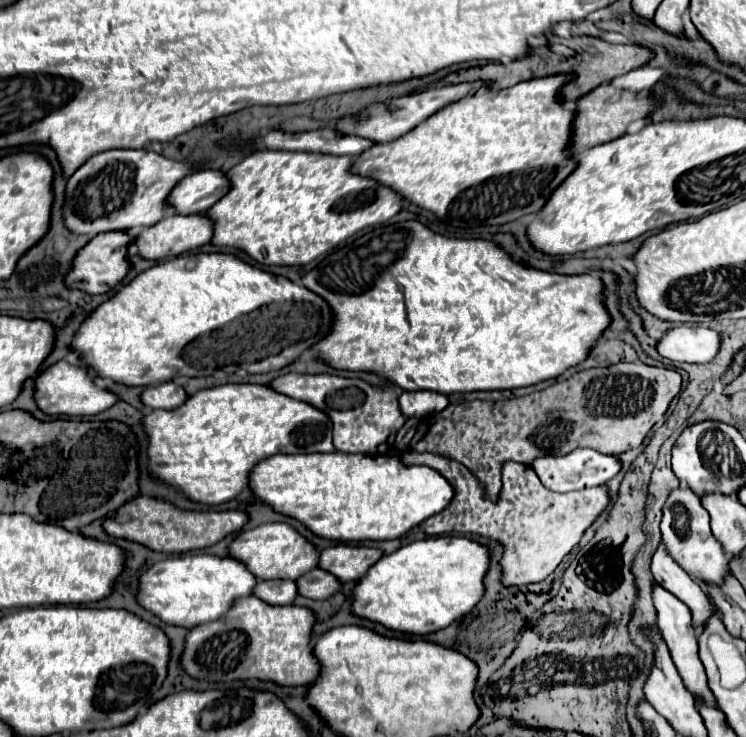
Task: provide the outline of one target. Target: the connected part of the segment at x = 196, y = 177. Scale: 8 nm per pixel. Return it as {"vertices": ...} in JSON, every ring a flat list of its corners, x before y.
{"vertices":[[197,171,183,177,169,193,169,207,179,215,205,213,229,191,229,181,221,171]]}

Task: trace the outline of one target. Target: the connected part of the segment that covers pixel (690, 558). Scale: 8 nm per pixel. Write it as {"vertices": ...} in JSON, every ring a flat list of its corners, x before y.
{"vertices":[[677,487,669,493,663,517,661,517,661,533,665,547,673,555,673,559,695,579,695,581,711,581,721,583,723,573,729,573,729,561,721,549,721,543,713,537,709,529,709,513,701,505,701,499,689,487]]}

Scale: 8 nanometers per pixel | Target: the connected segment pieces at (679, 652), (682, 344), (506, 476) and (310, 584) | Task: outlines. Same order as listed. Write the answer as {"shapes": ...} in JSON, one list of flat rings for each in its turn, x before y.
{"shapes":[[[653,585,653,607,657,611,657,629,661,631,669,651,671,651,671,657,673,657,673,663,679,671,679,675,683,677,683,683,685,687,697,695,697,697,703,697,709,705,715,705,715,697,713,693,709,691,707,687,707,675,705,675,705,669,703,669,703,663,699,661,699,655,697,655,697,637,695,637,695,629,693,629,693,623,691,623,691,611,685,603,681,603,675,595,671,595,669,591,665,591,661,585]],[[679,325,669,329,657,343,657,353,681,363,709,363,719,351,719,335,707,327]],[[405,451,401,455,405,465,427,465,437,469,437,473,445,475,447,481,453,485,453,503,445,507,441,513,425,519,421,523,423,533,427,535,445,535,445,533,461,533,461,535,481,535,503,545,501,565,501,583,505,587,519,587,543,581,561,559,579,543,585,529,595,521,595,517,607,507,607,487,593,487,583,491,571,493,555,493,541,485,539,477,529,465,507,461,501,469,503,489,499,503,491,503,485,499,481,485,465,469,461,463,451,461,449,457,437,453,417,453]],[[311,569,309,573,301,575,295,583,297,583,297,593,307,599,327,599,341,587,341,583,333,575,321,569]]]}

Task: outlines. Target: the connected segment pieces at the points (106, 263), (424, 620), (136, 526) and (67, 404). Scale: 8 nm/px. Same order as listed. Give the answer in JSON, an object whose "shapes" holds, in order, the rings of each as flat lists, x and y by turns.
{"shapes":[[[121,231,115,233,101,233,95,235,85,249,81,249,81,253,77,253,77,257,73,259,73,269,69,269,69,273,65,275,65,285,69,285,69,289,79,289,83,293,89,295,99,295,99,293,107,293,109,289,113,289,129,271,127,265,127,245,133,239]],[[427,537,413,541,391,555,383,555,381,561,371,565,365,577,353,587,353,605,351,613,361,619,383,625,385,629,407,633,407,635,429,635,445,625,451,625,457,617,463,617,477,605,483,593,483,575,489,565,487,547,469,541,465,537]],[[133,497,115,515,103,521,105,533,115,539,135,541,151,551,159,553,185,553,211,547,223,537,239,531,247,523,247,515,241,511,181,511,167,501,151,497]],[[59,361,59,363,43,369,35,377,33,399,45,415,67,415,67,417,97,415,119,401,117,395,113,395,113,393,109,393,93,383,93,375,87,371,87,367,69,365,67,361]]]}

